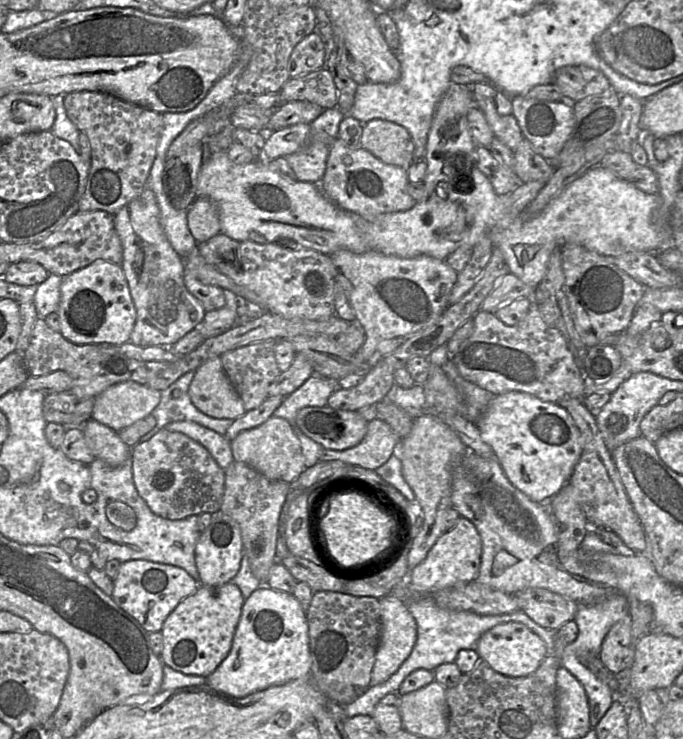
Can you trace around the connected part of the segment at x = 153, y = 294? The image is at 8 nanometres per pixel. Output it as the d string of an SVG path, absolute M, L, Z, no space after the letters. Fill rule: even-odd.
M146 186L134 200L113 214L114 227L123 249L122 269L136 308L136 322L130 343L137 346L170 346L191 330L198 328L205 316L201 302L194 297L184 283L185 263L169 242L160 223L160 209L153 191Z

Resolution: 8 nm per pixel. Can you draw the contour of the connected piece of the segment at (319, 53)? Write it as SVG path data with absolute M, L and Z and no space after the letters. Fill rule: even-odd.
M316 31L293 49L288 63L290 77L298 77L325 66L325 43Z

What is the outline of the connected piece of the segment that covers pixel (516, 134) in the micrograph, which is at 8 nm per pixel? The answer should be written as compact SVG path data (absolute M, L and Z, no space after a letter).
M475 100L474 103L484 114L495 137L512 151L516 150L525 137L514 116L500 115L489 104L478 104Z

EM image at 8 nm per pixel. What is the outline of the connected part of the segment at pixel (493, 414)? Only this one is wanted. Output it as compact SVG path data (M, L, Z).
M524 392L494 396L476 426L510 484L536 503L552 498L567 484L582 453L583 439L567 410Z

